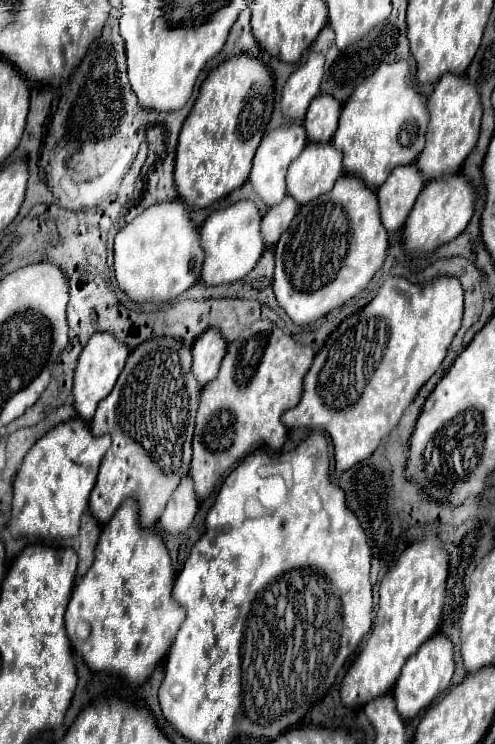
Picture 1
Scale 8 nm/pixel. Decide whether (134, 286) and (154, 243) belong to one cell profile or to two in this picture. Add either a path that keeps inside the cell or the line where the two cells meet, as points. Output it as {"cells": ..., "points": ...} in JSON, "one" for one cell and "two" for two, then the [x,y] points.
{"cells":"one","points":[[146,268]]}

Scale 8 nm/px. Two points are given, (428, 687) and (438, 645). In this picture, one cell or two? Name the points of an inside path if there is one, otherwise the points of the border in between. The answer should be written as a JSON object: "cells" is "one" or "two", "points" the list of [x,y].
{"cells":"one","points":[[440,668]]}

